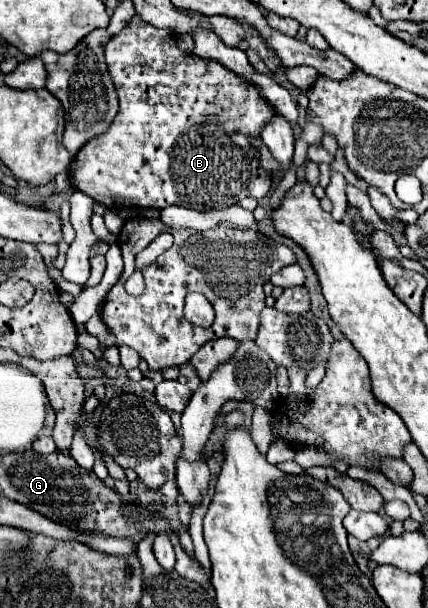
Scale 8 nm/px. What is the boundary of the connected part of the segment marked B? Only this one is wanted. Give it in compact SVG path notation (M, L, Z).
M133 16L133 20L107 42L105 60L121 106L109 130L87 142L71 162L69 178L77 190L113 210L123 206L161 210L177 204L199 212L229 208L247 196L261 200L269 194L271 176L261 166L259 148L251 144L251 138L261 136L261 128L271 122L275 110L261 98L255 84L227 70L217 60L183 52L177 46L175 32L159 30L141 16Z

